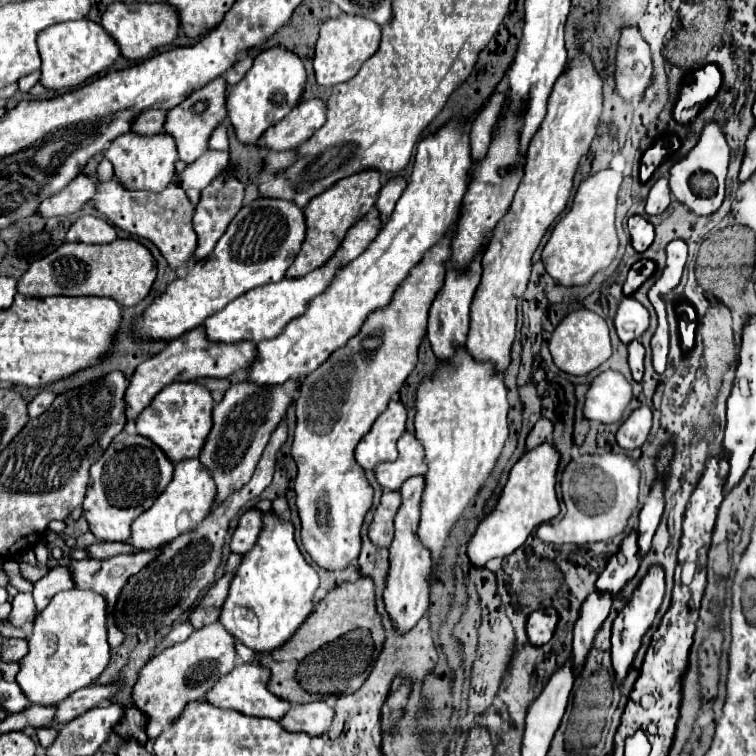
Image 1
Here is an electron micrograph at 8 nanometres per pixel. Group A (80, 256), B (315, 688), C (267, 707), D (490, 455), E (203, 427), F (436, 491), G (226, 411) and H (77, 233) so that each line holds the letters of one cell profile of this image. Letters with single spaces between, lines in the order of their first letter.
A
B
C
D F
E
G
H

